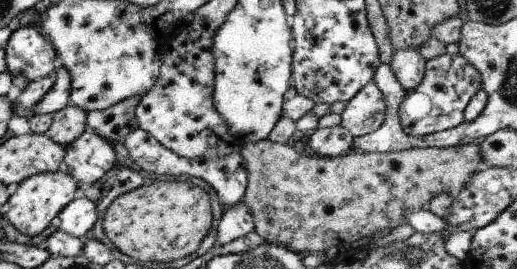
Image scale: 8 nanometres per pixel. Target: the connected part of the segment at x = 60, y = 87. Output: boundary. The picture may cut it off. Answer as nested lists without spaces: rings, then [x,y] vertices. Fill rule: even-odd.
[[[57,66],[54,72],[55,80],[52,87],[41,96],[41,100],[31,110],[21,112],[26,120],[35,114],[52,114],[69,103],[69,72],[63,66]]]

